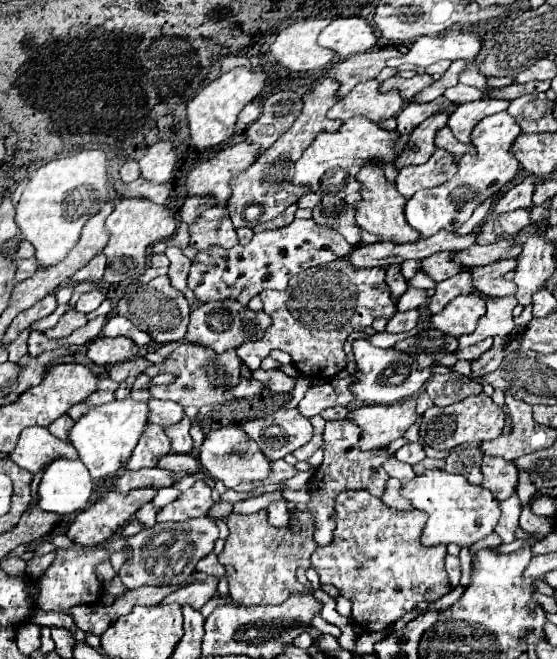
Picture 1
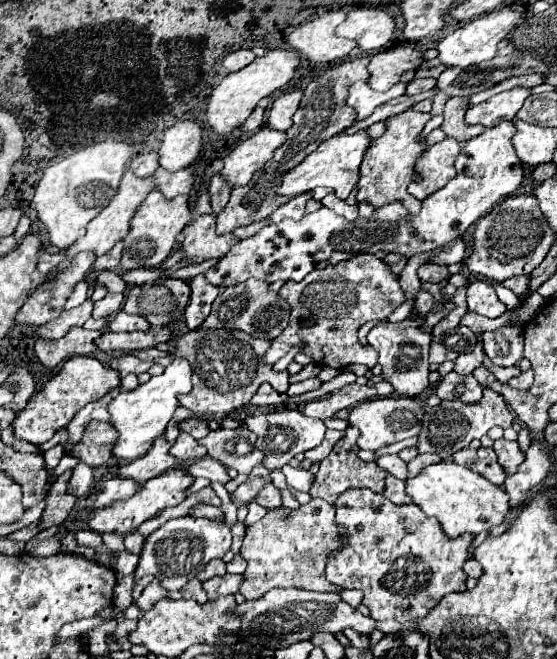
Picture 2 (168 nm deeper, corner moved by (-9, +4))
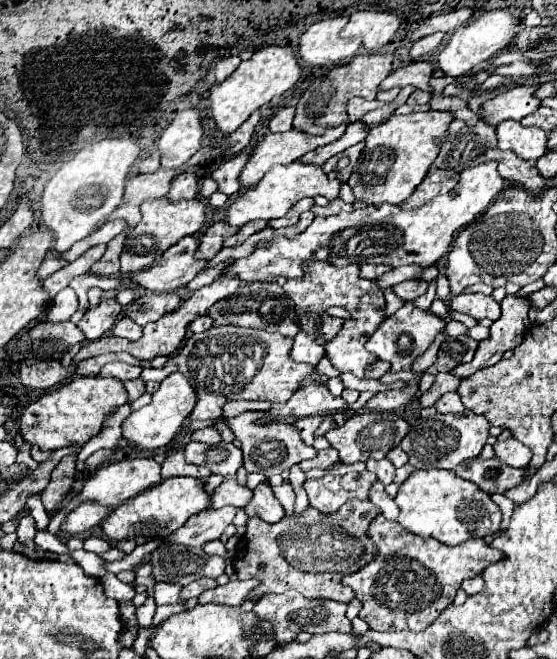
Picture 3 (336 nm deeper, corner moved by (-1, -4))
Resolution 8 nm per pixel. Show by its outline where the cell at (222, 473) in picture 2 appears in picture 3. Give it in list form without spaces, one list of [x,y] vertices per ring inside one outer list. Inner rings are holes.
[[[225,478],[223,484],[219,484],[211,492],[211,508],[223,508],[223,506],[237,506],[245,508],[245,504],[251,500],[251,490],[247,486],[239,486],[235,478]]]

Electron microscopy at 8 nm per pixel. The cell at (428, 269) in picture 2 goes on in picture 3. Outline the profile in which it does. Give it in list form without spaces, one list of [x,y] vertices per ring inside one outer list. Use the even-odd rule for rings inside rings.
[[[407,280],[403,284],[397,284],[393,290],[403,300],[415,300],[417,296],[427,292],[427,282],[425,280]]]

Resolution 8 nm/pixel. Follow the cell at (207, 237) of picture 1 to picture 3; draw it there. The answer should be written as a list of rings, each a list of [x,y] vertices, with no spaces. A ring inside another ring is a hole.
[[[185,236],[179,244],[173,244],[173,248],[163,252],[155,268],[151,266],[135,274],[133,280],[151,292],[173,292],[179,286],[189,284],[203,268],[207,268],[207,260],[195,260],[193,254],[197,248],[197,236]]]

